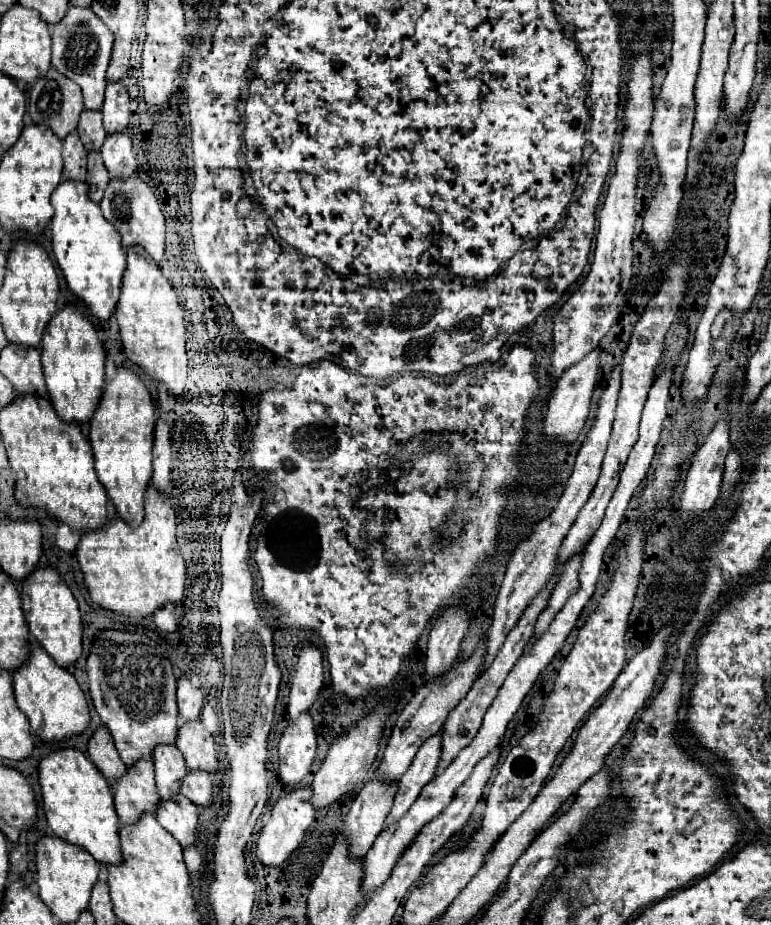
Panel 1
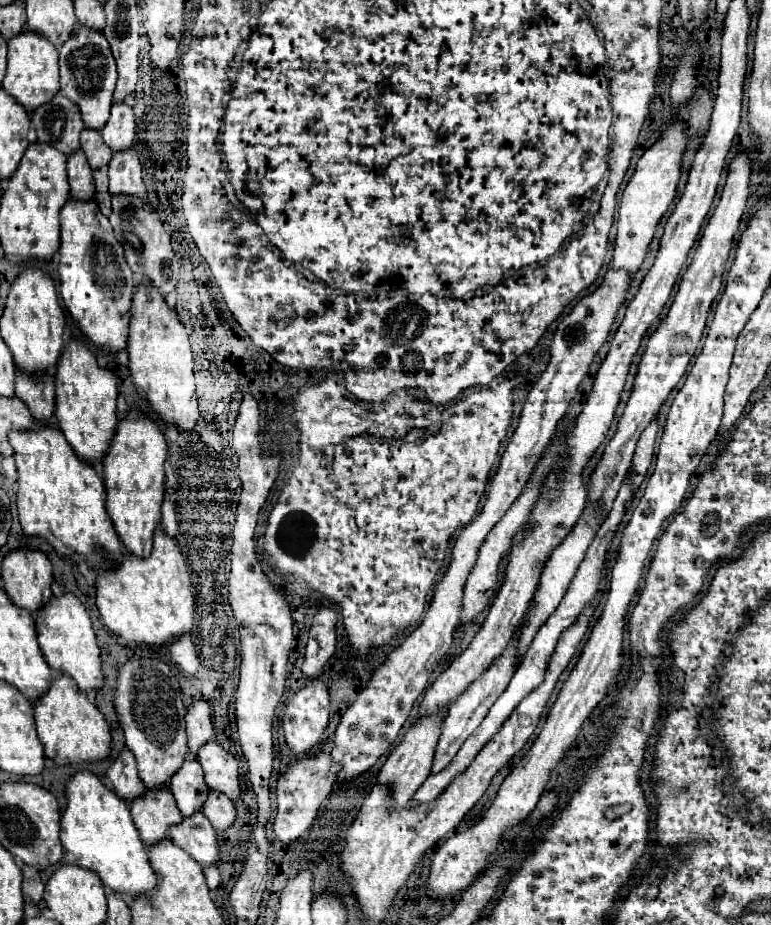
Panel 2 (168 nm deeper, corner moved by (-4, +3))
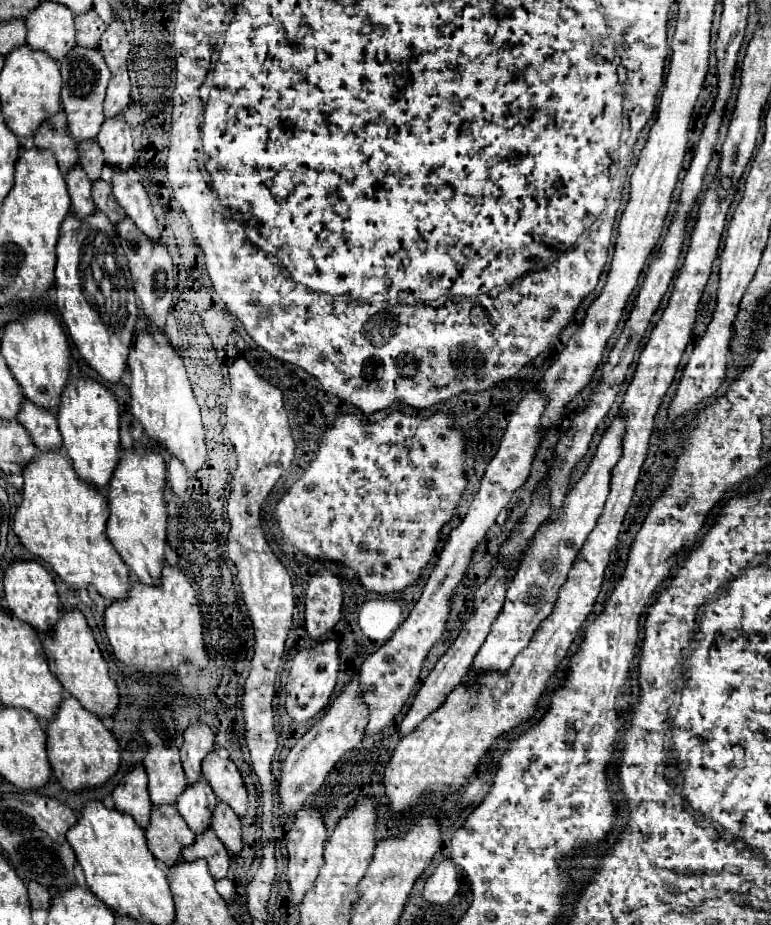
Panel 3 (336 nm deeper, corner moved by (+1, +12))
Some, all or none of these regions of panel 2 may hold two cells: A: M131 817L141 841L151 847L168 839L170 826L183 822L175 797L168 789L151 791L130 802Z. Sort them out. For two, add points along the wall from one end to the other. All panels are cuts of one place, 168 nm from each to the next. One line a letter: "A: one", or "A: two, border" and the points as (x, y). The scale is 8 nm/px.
A: one

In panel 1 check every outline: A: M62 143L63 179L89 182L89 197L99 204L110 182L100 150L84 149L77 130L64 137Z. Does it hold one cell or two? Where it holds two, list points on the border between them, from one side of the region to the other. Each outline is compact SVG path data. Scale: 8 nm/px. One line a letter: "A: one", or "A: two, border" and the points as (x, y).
A: two, border (88, 151), (87, 166), (86, 180)

